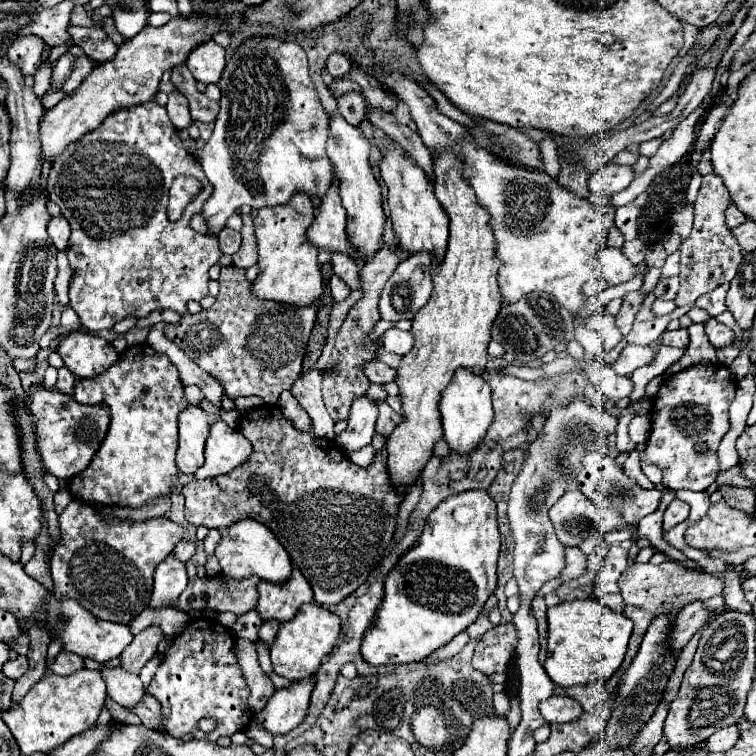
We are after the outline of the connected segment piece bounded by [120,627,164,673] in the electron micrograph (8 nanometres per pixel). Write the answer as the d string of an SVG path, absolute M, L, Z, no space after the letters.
M146 627L140 631L134 641L126 647L124 655L120 657L120 665L126 667L126 671L140 671L146 661L156 653L158 643L162 641L162 629L160 627Z

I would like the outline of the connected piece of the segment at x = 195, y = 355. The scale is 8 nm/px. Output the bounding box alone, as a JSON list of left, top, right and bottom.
[164,265,318,404]

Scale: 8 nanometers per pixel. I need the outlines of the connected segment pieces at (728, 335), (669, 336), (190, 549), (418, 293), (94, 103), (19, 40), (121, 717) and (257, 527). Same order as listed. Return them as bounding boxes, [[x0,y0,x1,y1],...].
[[706,319,734,349],[662,329,690,347],[174,539,196,563],[380,251,430,321],[40,17,228,161],[8,35,42,75],[105,698,142,725],[216,519,292,583]]

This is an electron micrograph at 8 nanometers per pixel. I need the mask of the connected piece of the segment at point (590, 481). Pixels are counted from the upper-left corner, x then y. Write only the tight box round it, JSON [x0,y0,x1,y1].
[576,453,662,523]

